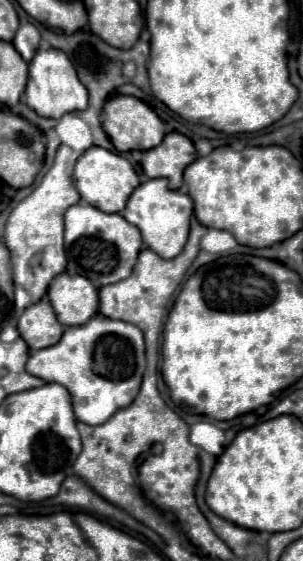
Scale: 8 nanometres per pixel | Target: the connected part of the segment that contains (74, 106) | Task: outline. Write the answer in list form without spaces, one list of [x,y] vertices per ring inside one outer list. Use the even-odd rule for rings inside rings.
[[[48,48],[48,50],[38,50],[36,56],[28,64],[30,76],[24,92],[24,102],[36,110],[44,118],[60,118],[68,112],[78,112],[86,110],[88,106],[88,92],[84,84],[78,80],[78,74],[68,60],[68,56],[62,50]]]

